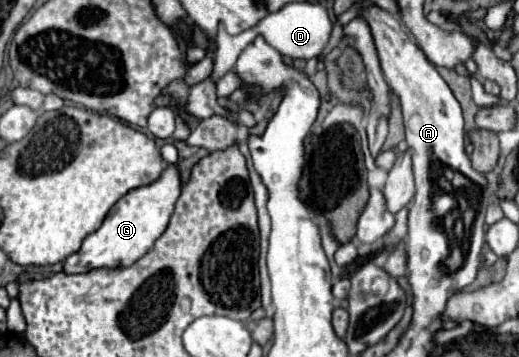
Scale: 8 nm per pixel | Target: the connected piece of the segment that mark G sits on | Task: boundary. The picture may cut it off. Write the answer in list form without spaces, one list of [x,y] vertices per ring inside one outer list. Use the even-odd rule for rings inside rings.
[[[167,165],[155,183],[131,189],[111,207],[101,227],[85,237],[77,253],[67,257],[63,271],[85,273],[97,267],[119,267],[135,263],[139,257],[143,257],[143,253],[151,249],[157,237],[161,237],[161,233],[167,229],[167,223],[171,219],[179,195],[181,195],[181,171],[177,165]]]

